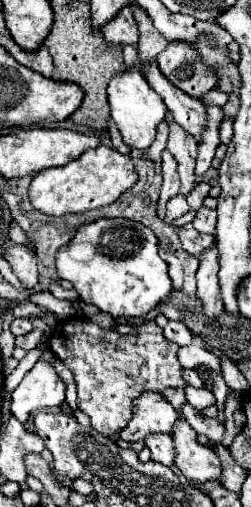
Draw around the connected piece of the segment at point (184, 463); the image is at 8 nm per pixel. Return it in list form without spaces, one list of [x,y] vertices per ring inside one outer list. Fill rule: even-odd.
[[[178,420],[178,426],[176,426],[172,438],[174,438],[176,450],[178,450],[176,466],[190,482],[200,484],[200,486],[210,480],[220,482],[222,466],[220,466],[216,452],[208,446],[202,446],[196,440],[196,432],[188,426],[186,420]]]

